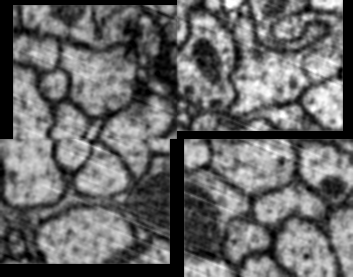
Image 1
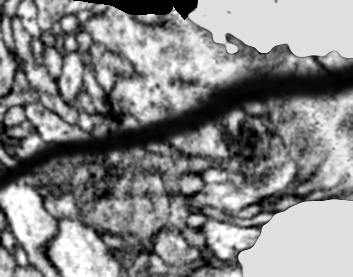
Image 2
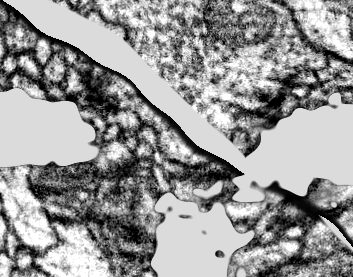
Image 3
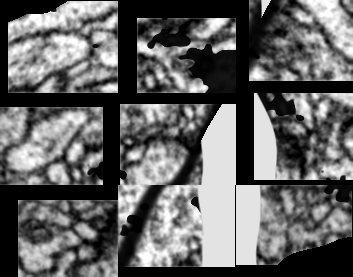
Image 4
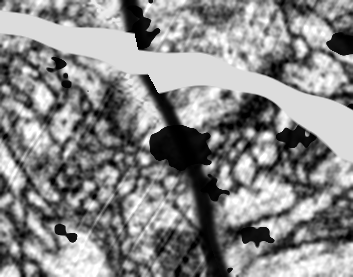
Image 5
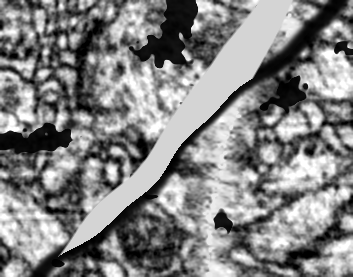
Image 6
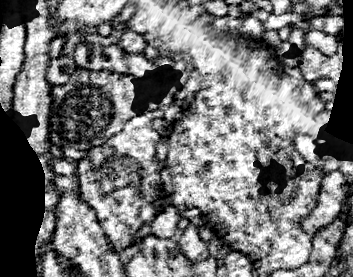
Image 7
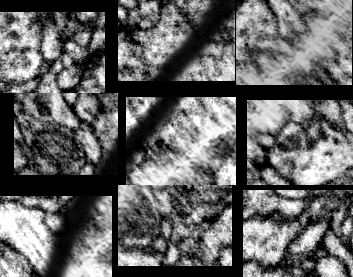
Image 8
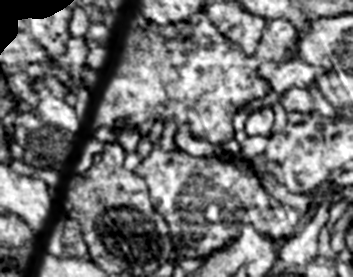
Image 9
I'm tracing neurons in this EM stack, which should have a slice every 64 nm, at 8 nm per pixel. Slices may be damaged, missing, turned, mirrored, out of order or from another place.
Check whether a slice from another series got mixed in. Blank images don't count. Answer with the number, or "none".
1

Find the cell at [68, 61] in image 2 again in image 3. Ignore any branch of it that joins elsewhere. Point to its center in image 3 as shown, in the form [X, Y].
[56, 70]

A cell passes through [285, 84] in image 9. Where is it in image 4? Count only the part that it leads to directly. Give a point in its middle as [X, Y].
[37, 245]

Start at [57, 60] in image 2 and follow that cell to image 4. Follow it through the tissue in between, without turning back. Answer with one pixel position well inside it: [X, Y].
[344, 170]

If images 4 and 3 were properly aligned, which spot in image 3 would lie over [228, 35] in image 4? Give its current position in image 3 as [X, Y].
[131, 267]

